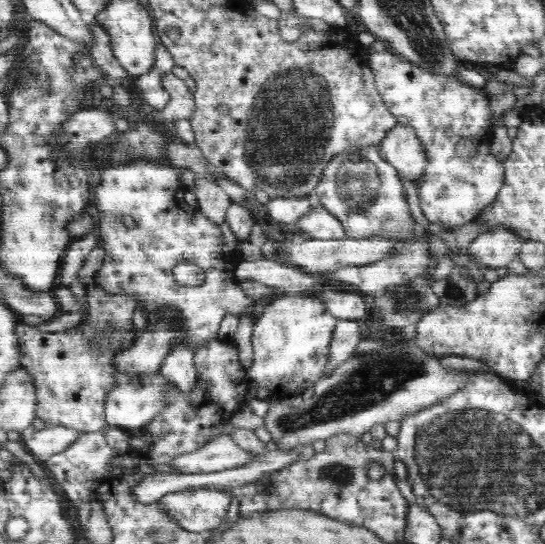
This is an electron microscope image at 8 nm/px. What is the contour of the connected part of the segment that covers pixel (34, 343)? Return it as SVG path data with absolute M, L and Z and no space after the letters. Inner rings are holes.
M95 283L86 285L85 291L88 317L73 328L48 333L24 323L16 325L19 350L21 350L19 362L27 370L29 377L32 377L32 384L35 386L37 402L35 419L41 419L48 427L65 426L81 434L107 429L104 414L105 399L107 399L107 393L117 385L117 380L113 376L113 371L115 371L113 355L115 355L115 349L128 348L134 342L135 337L131 336L133 311L139 306L132 295L109 295Z

